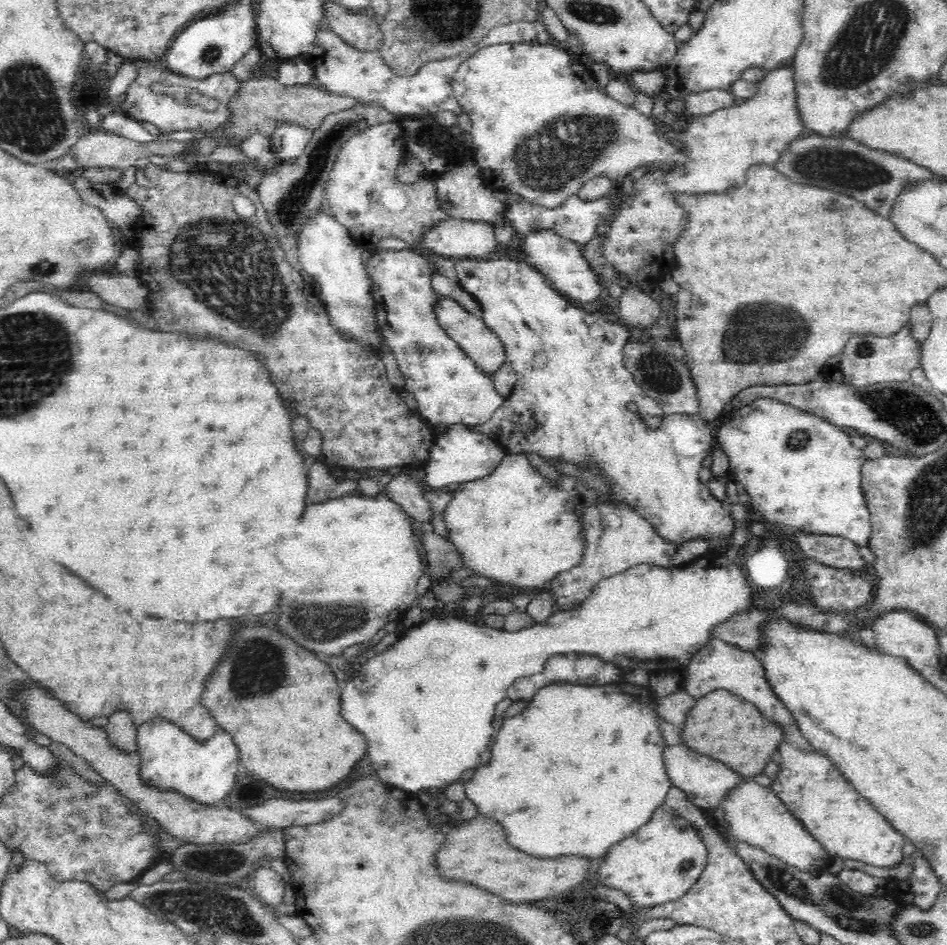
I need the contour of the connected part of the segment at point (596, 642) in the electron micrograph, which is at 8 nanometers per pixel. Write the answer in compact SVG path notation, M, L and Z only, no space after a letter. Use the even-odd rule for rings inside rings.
M710 550L698 560L694 560L681 567L671 566L670 568L662 568L652 563L637 564L620 574L610 576L596 583L592 592L584 599L575 609L558 611L549 616L545 623L536 623L534 626L523 628L516 632L508 632L502 629L495 629L485 624L470 623L458 618L432 618L424 624L420 624L418 628L409 627L410 630L406 634L402 634L402 638L390 645L374 658L370 658L360 670L358 674L350 682L346 681L342 685L342 716L346 722L350 722L358 732L364 734L364 738L368 740L368 758L372 760L378 776L382 782L392 784L392 786L406 792L422 792L422 790L444 790L448 784L456 782L464 770L474 768L480 754L488 748L490 738L494 734L492 722L494 722L494 708L500 700L506 698L506 690L515 683L516 679L523 676L536 675L542 672L546 662L551 656L556 654L582 653L596 655L604 661L614 662L620 668L640 668L640 660L644 669L650 673L664 672L667 670L675 670L690 662L692 656L701 646L704 646L711 639L712 627L717 624L725 623L730 617L749 611L751 602L750 587L746 584L746 577L740 571L740 568L732 560L728 559L726 553L715 552Z

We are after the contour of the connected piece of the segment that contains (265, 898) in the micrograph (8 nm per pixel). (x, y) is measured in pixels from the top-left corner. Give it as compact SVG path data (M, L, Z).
M257 866L254 876L255 891L252 893L268 908L278 912L278 906L284 900L284 883L283 876L274 869Z

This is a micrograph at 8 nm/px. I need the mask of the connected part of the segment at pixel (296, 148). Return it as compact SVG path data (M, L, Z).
M278 122L270 138L271 147L280 163L292 162L304 152L312 137L313 131L299 124Z

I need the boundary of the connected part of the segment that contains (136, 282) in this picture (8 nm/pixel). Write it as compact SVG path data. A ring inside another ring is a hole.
M91 273L83 282L82 290L92 291L108 304L128 310L148 312L148 294L145 282L137 276L122 276L119 273Z

